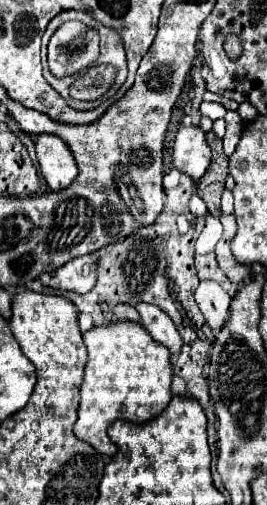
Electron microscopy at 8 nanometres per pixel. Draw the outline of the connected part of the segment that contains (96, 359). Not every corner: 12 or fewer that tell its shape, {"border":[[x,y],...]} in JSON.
{"border":[[139,323],[83,333],[77,439],[113,457],[107,427],[171,401],[169,351]]}

